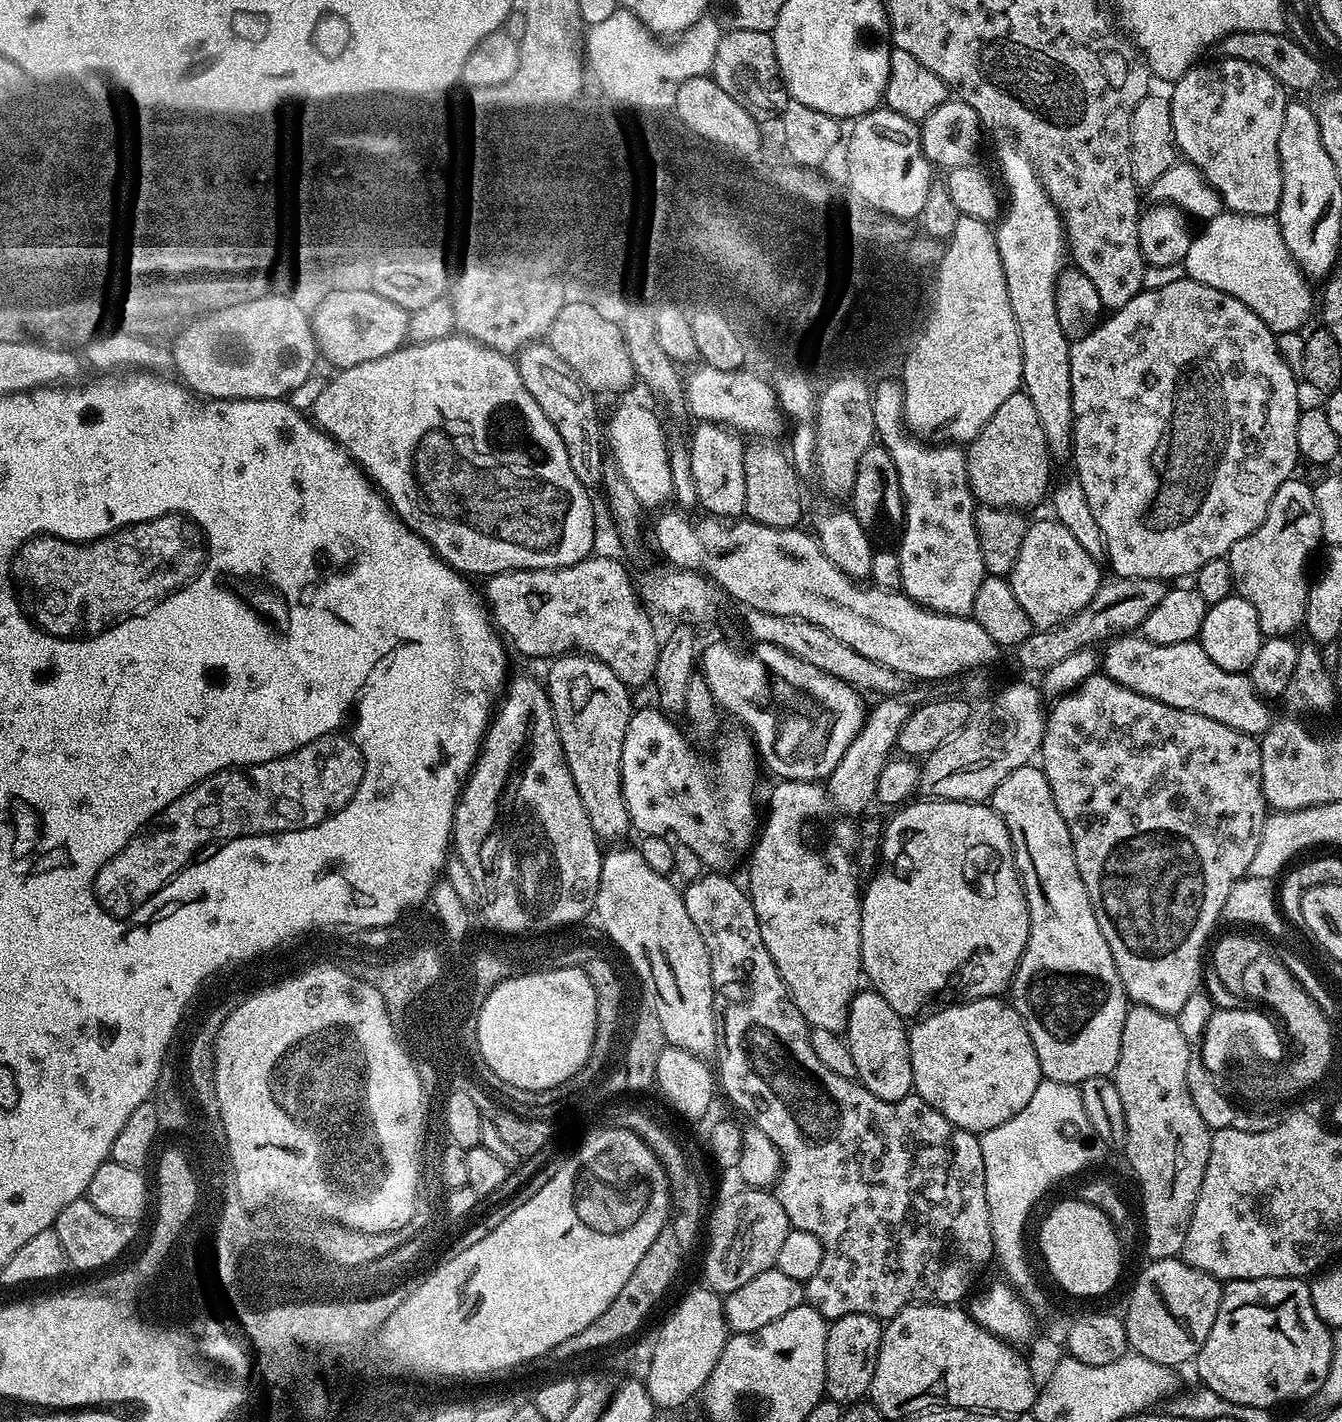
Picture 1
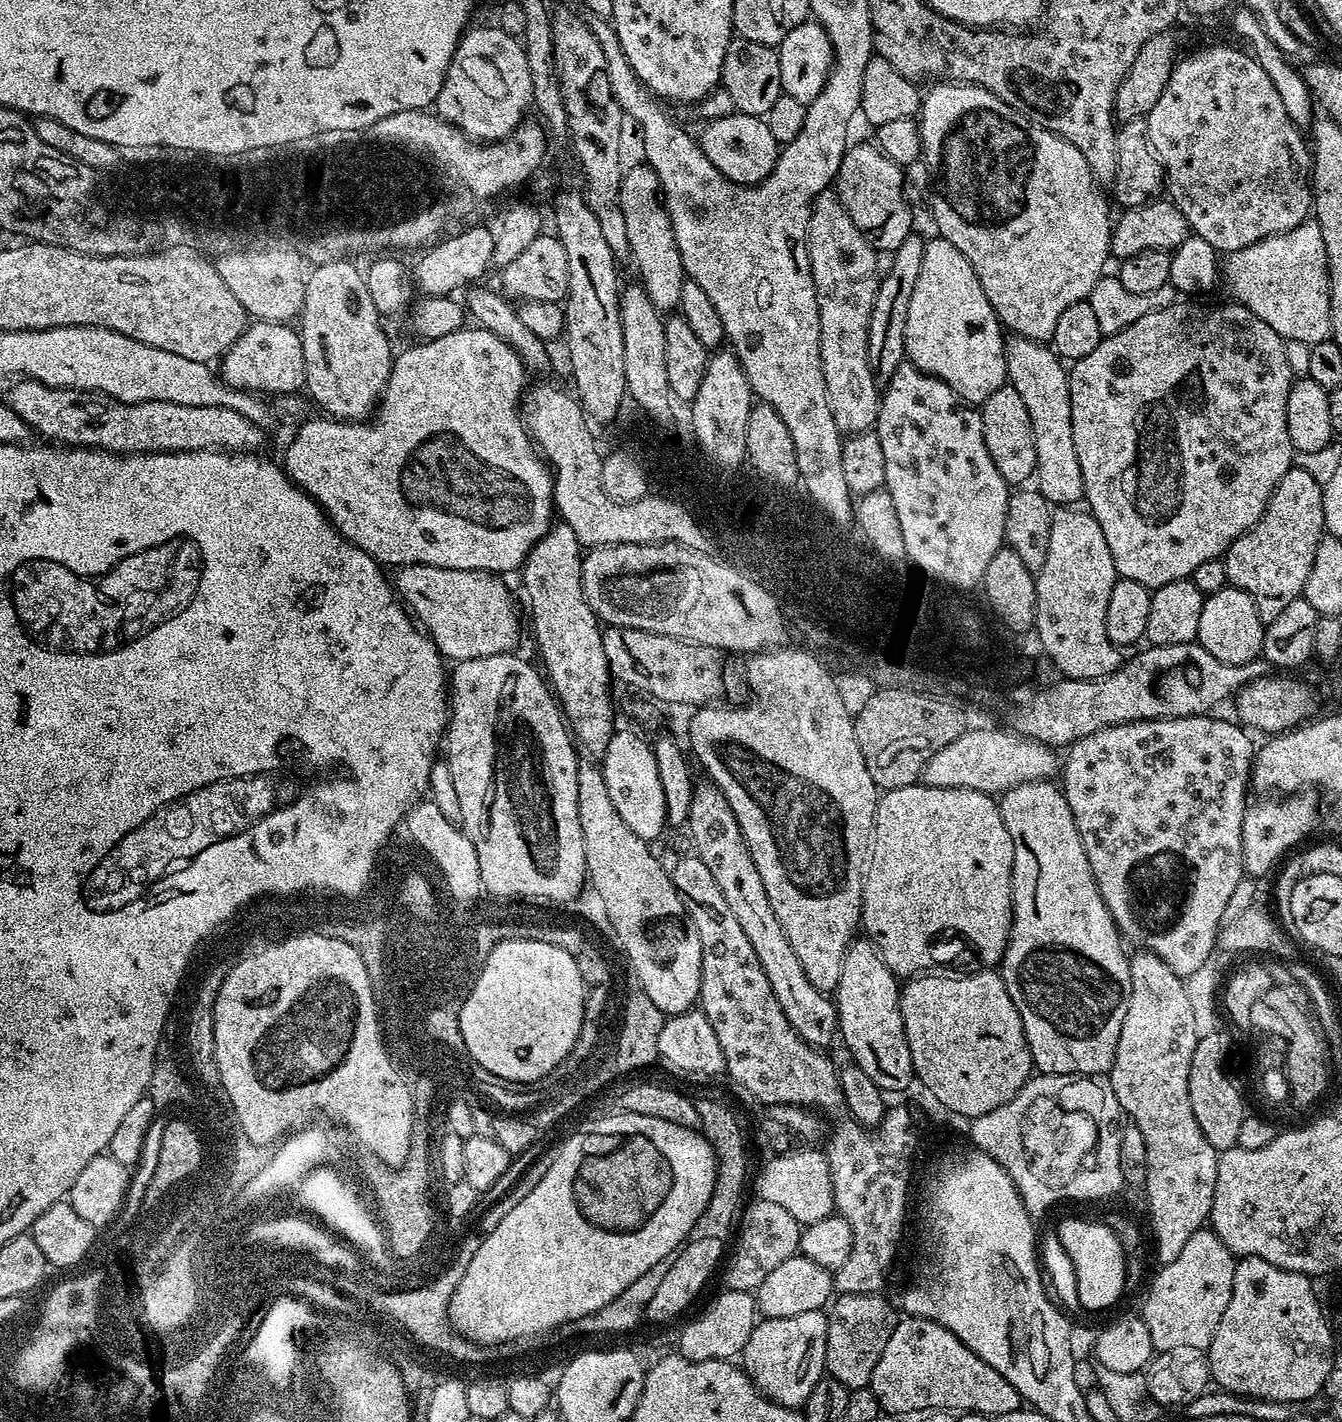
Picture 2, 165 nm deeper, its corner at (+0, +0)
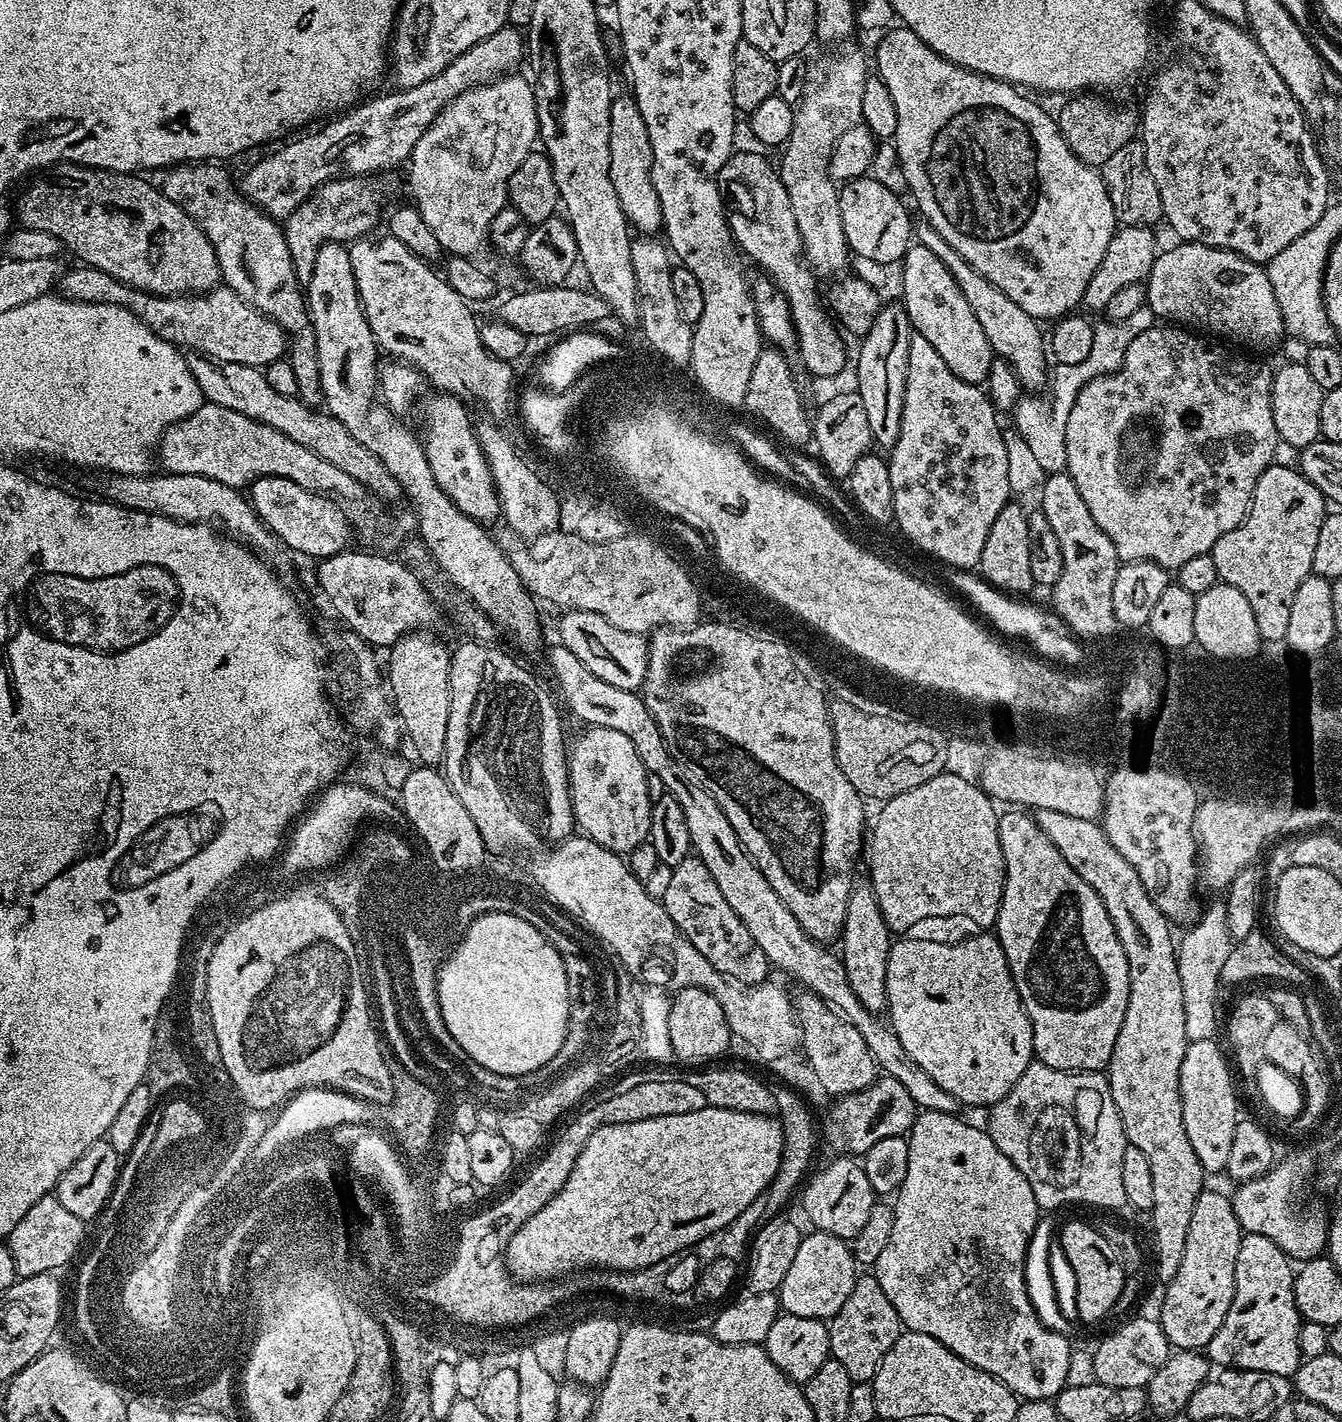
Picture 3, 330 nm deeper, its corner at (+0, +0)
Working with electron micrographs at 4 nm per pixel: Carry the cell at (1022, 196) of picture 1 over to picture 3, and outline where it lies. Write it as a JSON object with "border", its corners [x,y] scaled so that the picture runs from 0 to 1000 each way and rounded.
{"border":[[[673,18],[665,19],[658,23],[655,28],[653,42],[651,39],[651,51],[657,58],[660,58],[669,77],[669,91],[666,102],[671,118],[674,121],[676,134],[683,140],[683,143],[689,151],[686,153],[691,158],[696,159],[696,162],[699,162],[699,165],[702,165],[702,167],[705,167],[705,170],[708,170],[708,173],[714,176],[714,179],[717,179],[717,181],[720,181],[720,184],[723,184],[723,187],[729,190],[732,195],[741,198],[741,201],[744,201],[744,204],[747,204],[750,210],[753,210],[759,215],[762,215],[762,218],[765,218],[765,221],[768,221],[771,225],[786,226],[791,222],[795,222],[800,218],[804,217],[809,207],[809,201],[812,201],[812,195],[815,195],[815,190],[818,190],[818,186],[824,179],[824,173],[827,173],[827,167],[833,160],[822,124],[814,116],[806,114],[800,108],[790,94],[790,88],[785,84],[785,79],[783,82],[776,74],[771,73],[766,68],[768,67],[764,66],[758,60],[724,51],[702,41],[696,35],[693,35],[693,32],[690,32],[690,30],[684,27],[684,24]]]}

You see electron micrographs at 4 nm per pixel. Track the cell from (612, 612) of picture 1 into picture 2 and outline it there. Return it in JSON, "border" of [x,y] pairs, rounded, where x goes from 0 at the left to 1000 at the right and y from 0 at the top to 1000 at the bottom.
{"border":[[[303,397],[294,405],[294,413],[297,421],[303,425],[305,431],[321,447],[332,465],[342,466],[350,463],[365,463],[372,459],[381,459],[387,450],[387,433],[382,423],[382,416],[375,411],[372,404],[365,402],[351,402],[350,401],[332,401],[317,397]]]}

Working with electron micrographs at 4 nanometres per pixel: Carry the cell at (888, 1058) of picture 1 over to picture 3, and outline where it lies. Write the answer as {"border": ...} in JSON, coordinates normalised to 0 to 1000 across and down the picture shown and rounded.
{"border":[[[648,623],[636,624],[633,634],[630,637],[628,661],[627,674],[630,688],[633,691],[633,696],[636,696],[636,699],[639,699],[639,705],[642,705],[642,707],[645,707],[645,710],[654,713],[658,712],[662,708],[660,677],[666,663],[666,658],[654,637],[654,632]]]}

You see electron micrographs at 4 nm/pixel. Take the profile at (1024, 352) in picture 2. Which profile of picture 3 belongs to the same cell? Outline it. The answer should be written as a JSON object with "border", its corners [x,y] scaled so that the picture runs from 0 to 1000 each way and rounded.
{"border":[[[691,156],[683,157],[681,169],[690,173],[690,176],[694,176],[705,187],[705,190],[708,190],[711,198],[714,198],[714,204],[717,204],[717,210],[723,212],[723,218],[726,218],[726,224],[729,224],[729,229],[732,229],[735,238],[739,241],[740,248],[753,257],[759,263],[761,274],[769,277],[774,276],[780,271],[782,264],[782,248],[779,244],[779,231],[778,233],[775,231],[777,231],[776,226],[765,221],[765,218],[762,218],[762,215],[759,215],[753,210],[750,210],[750,207],[747,207],[741,198],[732,195],[732,193],[729,193],[729,190],[726,190],[723,184],[720,184],[720,181],[717,181],[717,179],[709,174],[708,170],[705,170],[705,167],[696,162],[696,159]]]}

